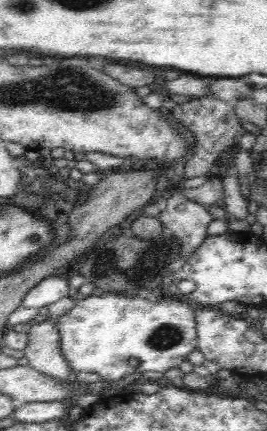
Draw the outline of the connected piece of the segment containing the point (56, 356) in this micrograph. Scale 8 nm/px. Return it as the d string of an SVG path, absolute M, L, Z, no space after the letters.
M39 321L33 325L28 333L28 344L24 352L30 368L59 381L62 386L70 383L72 370L60 350L56 321Z

